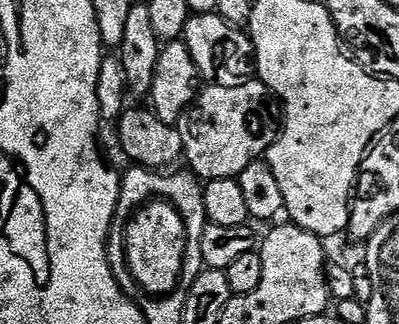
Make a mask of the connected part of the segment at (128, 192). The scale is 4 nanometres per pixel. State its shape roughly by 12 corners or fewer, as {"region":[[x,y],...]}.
{"region":[[133,166],[121,176],[117,216],[150,200],[179,210],[187,230],[192,284],[205,268],[201,249],[205,184],[189,170]]}

